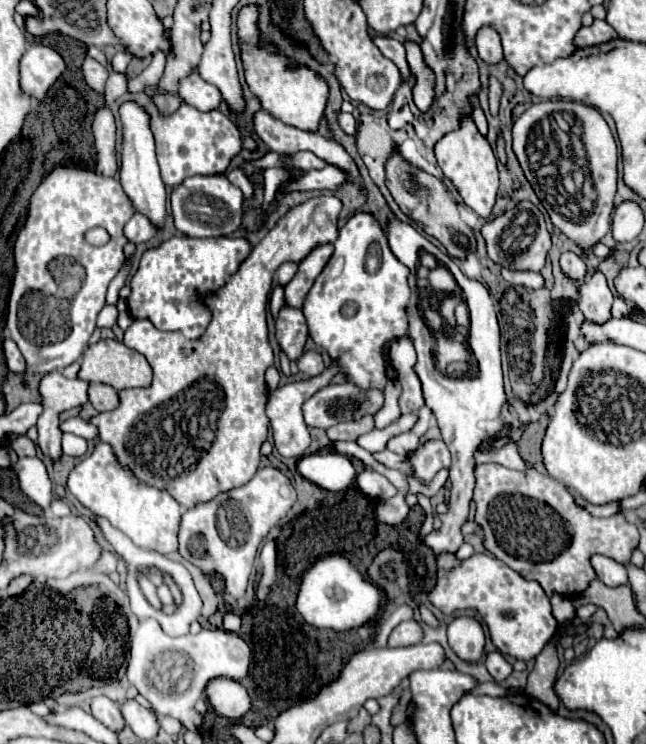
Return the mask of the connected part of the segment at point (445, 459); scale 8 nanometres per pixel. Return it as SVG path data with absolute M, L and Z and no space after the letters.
M428 441L426 445L422 445L418 451L410 455L410 461L418 477L422 477L424 481L432 481L432 477L442 467L450 467L452 457L444 441Z

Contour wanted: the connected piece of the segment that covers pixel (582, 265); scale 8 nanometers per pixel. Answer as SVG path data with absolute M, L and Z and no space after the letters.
M566 251L562 253L560 257L560 267L562 271L572 279L572 281L580 281L586 277L586 261L582 255L578 253L572 253L572 251Z

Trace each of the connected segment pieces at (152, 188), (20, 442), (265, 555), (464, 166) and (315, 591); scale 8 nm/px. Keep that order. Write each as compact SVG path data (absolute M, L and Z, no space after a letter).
M124 101L120 105L120 123L122 123L122 143L120 143L120 185L128 195L136 213L142 213L150 219L156 231L162 231L166 221L166 187L160 177L160 167L156 159L156 143L150 129L148 111L136 101Z
M20 435L12 445L12 449L16 451L18 457L36 457L36 445L26 435Z
M268 541L262 547L260 561L262 561L262 583L270 587L276 579L276 545L274 545L274 541Z
M460 115L460 127L446 133L436 143L434 151L444 177L448 177L454 183L464 203L486 219L492 211L498 193L498 169L496 169L496 157L492 153L492 147L486 141L486 137L476 129L472 115Z
M330 555L316 561L304 573L296 609L310 625L348 631L372 621L380 607L380 599L382 599L382 591L376 585L372 585L364 575L360 575L358 569L348 563L346 557Z

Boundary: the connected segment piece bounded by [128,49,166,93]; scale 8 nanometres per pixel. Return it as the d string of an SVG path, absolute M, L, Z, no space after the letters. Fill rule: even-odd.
M158 49L158 51L156 51L156 55L152 57L150 65L148 65L146 69L142 69L142 73L130 81L130 85L128 85L130 93L142 91L144 87L158 83L158 79L162 77L162 71L164 71L164 61L166 61L164 51L162 51L162 49Z

